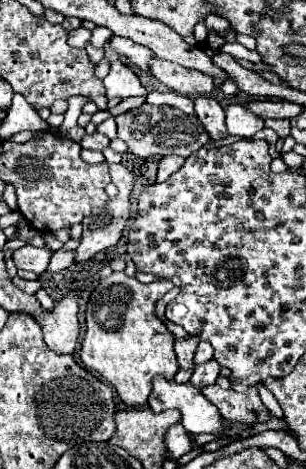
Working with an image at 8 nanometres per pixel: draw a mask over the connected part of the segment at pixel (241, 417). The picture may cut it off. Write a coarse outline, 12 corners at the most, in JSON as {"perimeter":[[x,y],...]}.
{"perimeter":[[206,386],[202,394],[230,422],[254,426],[272,418],[256,388]]}

